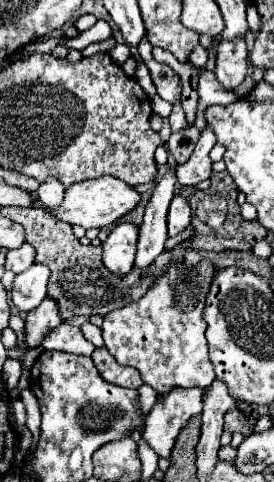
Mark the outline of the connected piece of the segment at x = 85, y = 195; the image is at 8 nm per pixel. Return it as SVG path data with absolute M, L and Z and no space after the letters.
M99 177L99 179L87 179L87 181L71 185L65 191L63 205L53 215L69 225L81 225L85 229L91 229L91 227L103 229L103 227L113 225L121 217L125 217L139 203L141 203L141 195L133 187L129 187L125 181L117 177Z

